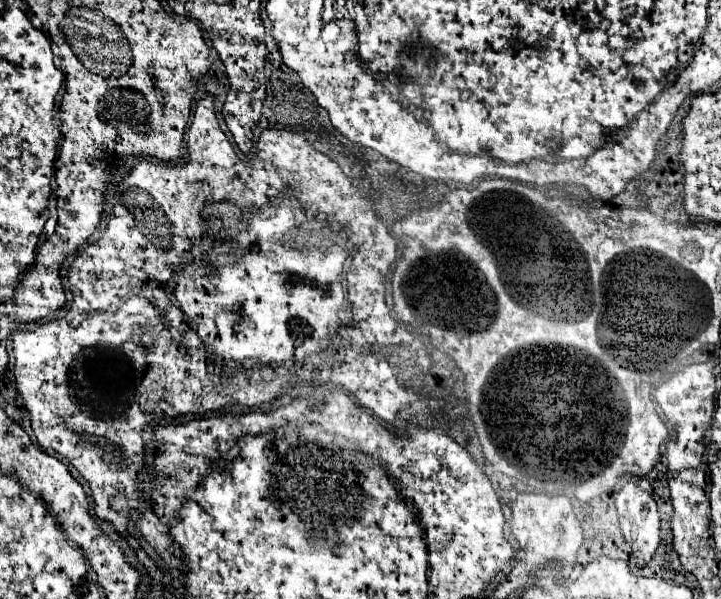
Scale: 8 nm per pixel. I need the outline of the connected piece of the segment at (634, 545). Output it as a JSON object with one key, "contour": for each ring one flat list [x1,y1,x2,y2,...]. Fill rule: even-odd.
{"contour":[[629,481,617,495,617,515,625,541,633,551,637,567,645,567,659,545,659,513,655,499]]}

